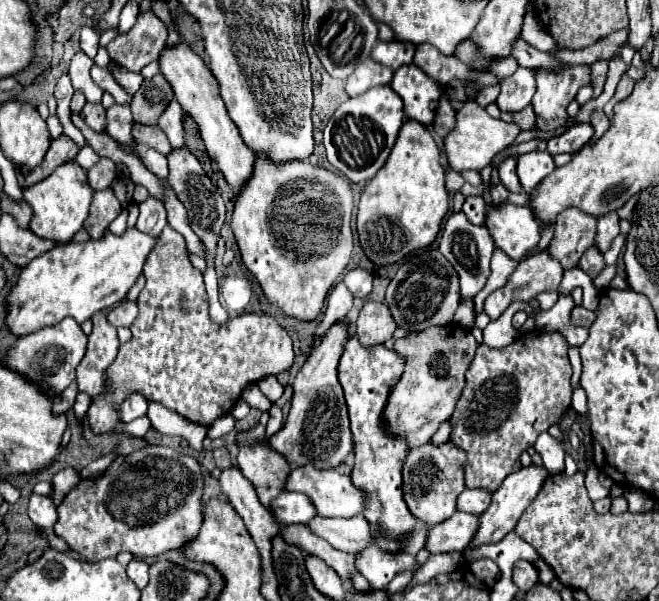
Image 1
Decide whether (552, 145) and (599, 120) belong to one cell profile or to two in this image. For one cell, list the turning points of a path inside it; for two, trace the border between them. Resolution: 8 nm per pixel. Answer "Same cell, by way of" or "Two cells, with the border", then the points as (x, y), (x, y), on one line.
Two cells, with the border (587, 144), (591, 140), (591, 137), (594, 133), (593, 126), (590, 124), (590, 122)

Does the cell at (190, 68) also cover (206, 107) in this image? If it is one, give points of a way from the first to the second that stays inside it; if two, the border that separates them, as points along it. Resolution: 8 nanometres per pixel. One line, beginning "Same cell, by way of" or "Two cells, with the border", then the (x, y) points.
Same cell, by way of (197, 79)

